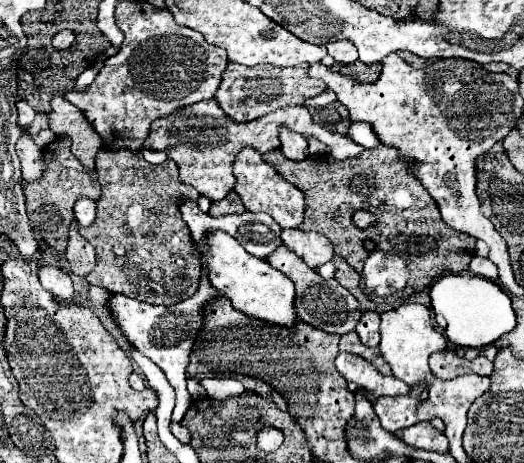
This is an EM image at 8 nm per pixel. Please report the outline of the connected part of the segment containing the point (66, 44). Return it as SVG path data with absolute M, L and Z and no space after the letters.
M59 31L55 37L53 37L53 47L55 49L69 49L71 43L73 43L75 35L71 31Z

